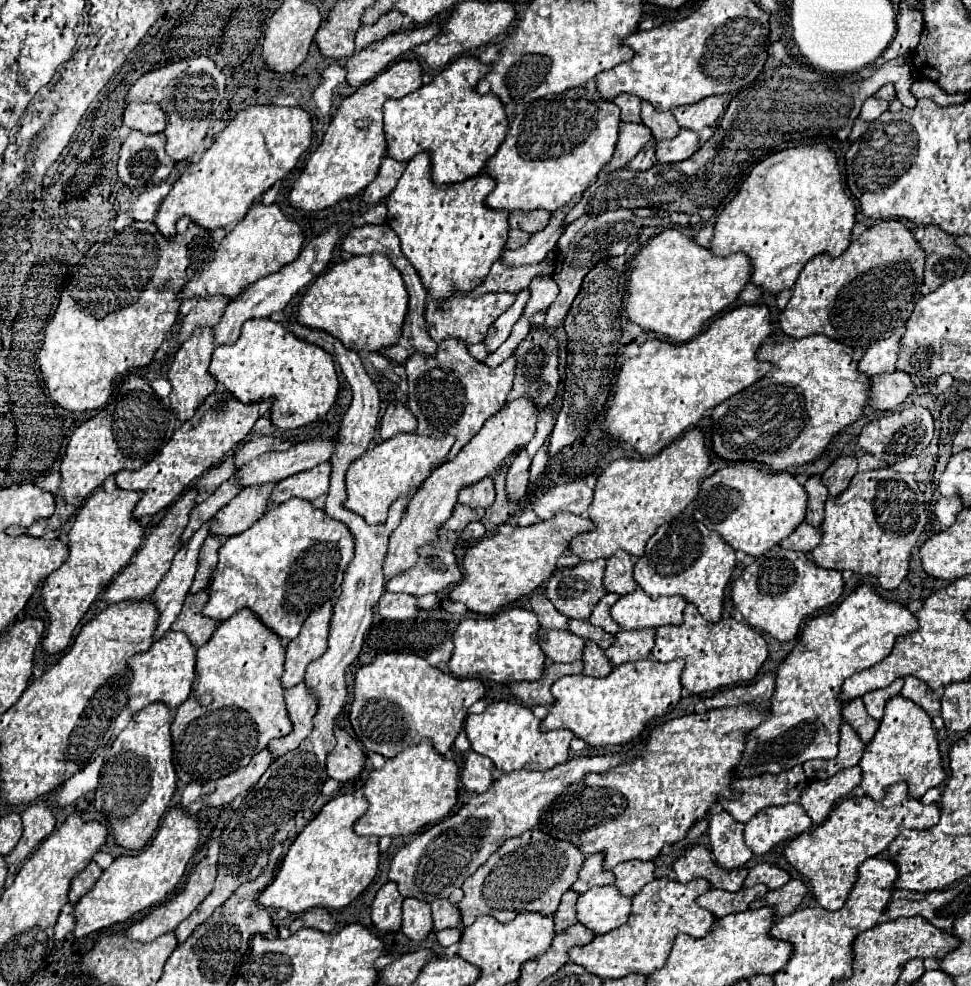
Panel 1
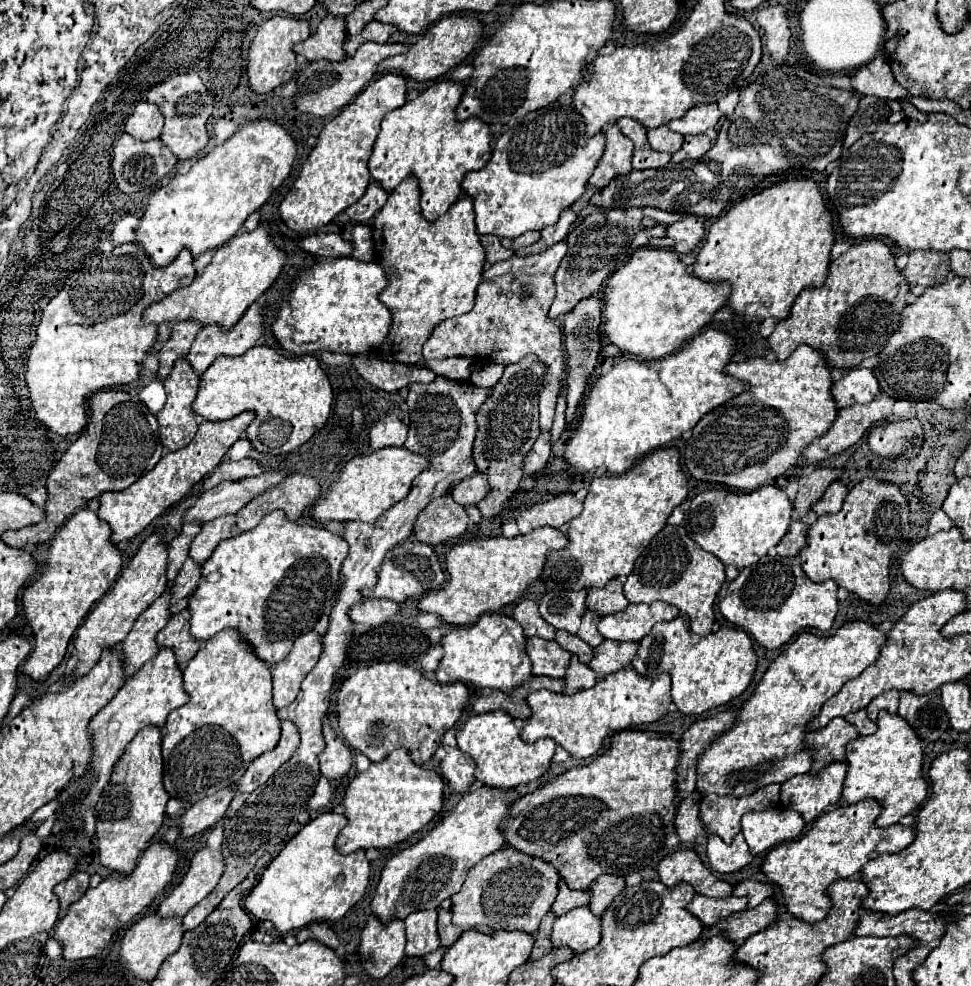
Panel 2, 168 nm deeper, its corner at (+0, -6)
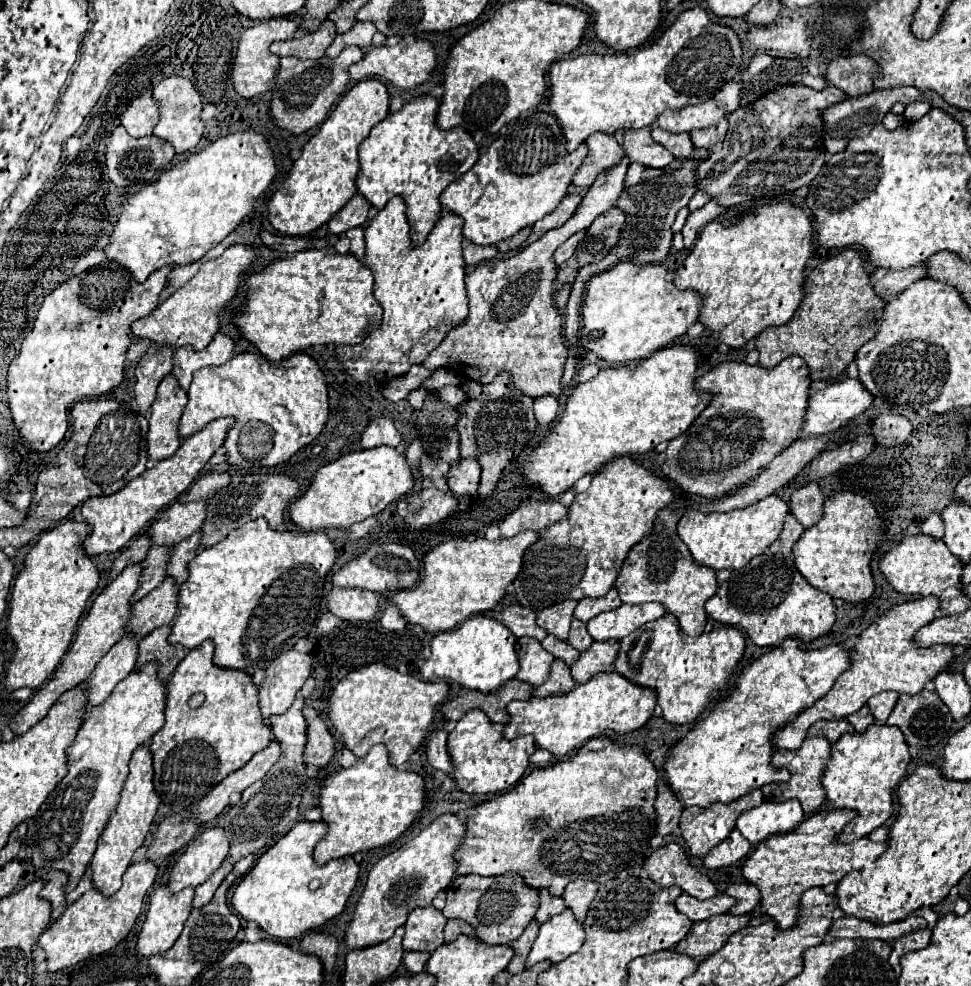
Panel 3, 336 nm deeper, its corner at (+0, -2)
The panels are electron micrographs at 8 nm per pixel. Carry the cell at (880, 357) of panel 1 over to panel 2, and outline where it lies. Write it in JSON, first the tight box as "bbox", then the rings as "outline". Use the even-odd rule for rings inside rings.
{"bbox":[831,368,879,410],"outline":[[[853,368],[847,374],[843,374],[843,378],[831,388],[831,394],[835,396],[837,410],[841,410],[855,404],[871,402],[879,394],[879,384],[873,376],[873,370]]]}

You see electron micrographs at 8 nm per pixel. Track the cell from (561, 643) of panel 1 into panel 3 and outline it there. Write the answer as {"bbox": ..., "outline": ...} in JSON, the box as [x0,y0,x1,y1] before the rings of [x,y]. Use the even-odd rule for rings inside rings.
{"bbox":[517,638,555,686],"outline":[[[519,638],[517,640],[517,654],[519,654],[519,662],[521,668],[517,672],[519,680],[527,680],[533,686],[543,684],[543,680],[547,680],[547,676],[551,674],[551,664],[555,660],[555,656],[551,656],[539,640],[535,638]]]}

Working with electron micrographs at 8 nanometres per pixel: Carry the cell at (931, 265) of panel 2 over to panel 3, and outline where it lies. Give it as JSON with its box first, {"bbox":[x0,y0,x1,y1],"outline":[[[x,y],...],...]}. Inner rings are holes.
{"bbox":[875,264,927,296],"outline":[[[917,264],[915,268],[903,268],[903,270],[889,270],[881,280],[875,282],[875,290],[881,296],[897,296],[913,282],[927,276],[927,268],[923,264]]]}

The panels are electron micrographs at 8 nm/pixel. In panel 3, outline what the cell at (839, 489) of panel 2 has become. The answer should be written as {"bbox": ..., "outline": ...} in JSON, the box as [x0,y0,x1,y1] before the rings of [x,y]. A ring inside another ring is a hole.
{"bbox":[791,482,825,528],"outline":[[[809,482],[801,490],[793,492],[793,496],[791,496],[791,514],[805,528],[811,528],[823,516],[823,502],[825,502],[825,494],[819,488],[819,484]]]}

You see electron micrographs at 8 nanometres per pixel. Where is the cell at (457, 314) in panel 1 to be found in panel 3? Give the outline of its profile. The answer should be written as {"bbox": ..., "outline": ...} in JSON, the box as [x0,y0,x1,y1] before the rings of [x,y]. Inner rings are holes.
{"bbox":[423,160,629,398],"outline":[[[623,160],[605,174],[599,174],[593,186],[583,196],[575,214],[567,224],[557,230],[549,230],[535,244],[523,248],[519,254],[499,260],[483,262],[467,274],[465,286],[469,296],[469,316],[463,324],[451,328],[443,342],[423,360],[423,366],[449,368],[461,378],[471,378],[481,384],[489,384],[501,370],[513,374],[517,388],[533,398],[539,396],[559,396],[559,378],[563,374],[563,364],[567,360],[567,348],[561,338],[561,314],[553,304],[553,284],[557,276],[557,266],[553,264],[553,252],[573,234],[585,230],[599,214],[613,208],[619,194],[623,192],[623,178],[629,160]]]}

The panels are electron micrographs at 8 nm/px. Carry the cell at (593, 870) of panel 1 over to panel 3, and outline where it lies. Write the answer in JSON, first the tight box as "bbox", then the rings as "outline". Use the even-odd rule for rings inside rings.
{"bbox":[535,888,567,922],"outline":[[[545,888],[543,890],[539,890],[539,894],[541,894],[541,904],[539,904],[539,910],[537,910],[537,914],[535,914],[535,920],[537,922],[547,922],[551,916],[555,916],[555,914],[561,914],[563,910],[567,910],[567,906],[563,904],[563,898],[561,896],[551,896]]]}

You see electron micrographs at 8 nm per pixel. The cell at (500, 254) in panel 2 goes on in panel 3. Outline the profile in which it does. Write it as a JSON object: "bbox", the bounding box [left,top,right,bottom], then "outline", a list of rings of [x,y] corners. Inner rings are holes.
{"bbox":[463,238,499,264],"outline":[[[467,238],[463,240],[463,258],[465,258],[465,264],[481,264],[481,262],[491,262],[495,256],[499,254],[499,250],[495,246],[477,246],[477,244],[471,244]]]}

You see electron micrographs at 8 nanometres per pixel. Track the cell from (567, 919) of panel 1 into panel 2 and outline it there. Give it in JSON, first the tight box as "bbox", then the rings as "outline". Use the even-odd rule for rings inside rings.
{"bbox":[529,914,555,960],"outline":[[[545,914],[541,924],[539,924],[539,930],[535,934],[535,944],[533,944],[533,950],[531,950],[531,956],[529,960],[537,960],[541,956],[545,956],[549,950],[551,950],[551,942],[549,942],[549,936],[551,936],[551,924],[555,922],[555,916]]]}

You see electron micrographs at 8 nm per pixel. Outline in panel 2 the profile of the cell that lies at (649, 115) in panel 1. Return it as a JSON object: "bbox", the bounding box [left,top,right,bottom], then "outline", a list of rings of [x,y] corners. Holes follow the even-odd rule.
{"bbox":[647,126,683,154],"outline":[[[659,126],[651,132],[647,132],[649,136],[649,144],[659,150],[659,152],[669,152],[669,154],[675,154],[681,146],[683,146],[683,136],[681,134],[675,134],[671,132],[667,126]]]}

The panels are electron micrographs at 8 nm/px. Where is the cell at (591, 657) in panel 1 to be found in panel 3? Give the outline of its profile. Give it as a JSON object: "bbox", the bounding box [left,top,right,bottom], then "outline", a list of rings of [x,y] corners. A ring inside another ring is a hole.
{"bbox":[533,660,575,696],"outline":[[[555,660],[551,666],[551,676],[545,684],[537,686],[537,690],[533,692],[535,696],[547,696],[547,694],[565,694],[571,692],[575,688],[575,680],[571,676],[571,668],[567,664],[563,664],[563,660]]]}

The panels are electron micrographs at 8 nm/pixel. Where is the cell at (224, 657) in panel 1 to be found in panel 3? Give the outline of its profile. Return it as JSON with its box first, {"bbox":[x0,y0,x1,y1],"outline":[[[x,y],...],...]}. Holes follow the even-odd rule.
{"bbox":[149,640,271,812],"outline":[[[205,640],[201,646],[197,646],[197,648],[193,648],[193,650],[189,650],[187,652],[187,656],[183,658],[183,662],[175,668],[175,672],[173,672],[173,678],[169,680],[169,694],[167,694],[167,708],[165,708],[165,726],[153,736],[153,746],[149,744],[149,748],[153,750],[153,768],[155,768],[155,790],[157,790],[157,794],[161,796],[161,800],[163,800],[163,804],[171,804],[171,808],[173,808],[173,812],[179,812],[179,810],[183,810],[185,806],[191,806],[191,804],[195,804],[195,802],[199,802],[203,796],[207,796],[207,792],[211,792],[211,788],[215,788],[215,784],[219,784],[225,776],[229,776],[231,772],[235,772],[235,770],[239,770],[241,766],[245,766],[251,758],[253,758],[253,754],[257,754],[257,752],[261,752],[263,748],[267,748],[267,744],[271,742],[271,726],[265,722],[265,718],[261,716],[261,712],[259,712],[259,686],[257,684],[253,684],[253,678],[249,676],[249,674],[245,674],[245,672],[235,672],[233,668],[229,670],[229,668],[215,668],[215,664],[213,664],[213,652],[215,652],[215,646],[209,642],[209,640]],[[193,694],[205,694],[205,702],[199,706],[199,708],[195,708],[195,710],[191,710],[189,708],[189,698],[193,696]]]}

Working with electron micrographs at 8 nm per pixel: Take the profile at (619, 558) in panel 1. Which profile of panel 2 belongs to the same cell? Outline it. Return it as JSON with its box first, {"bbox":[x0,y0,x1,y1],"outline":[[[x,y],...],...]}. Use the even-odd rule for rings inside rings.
{"bbox":[587,580,629,616],"outline":[[[611,580],[605,588],[591,588],[587,592],[587,610],[597,612],[599,616],[615,614],[629,606],[629,600],[623,596],[621,580]]]}

